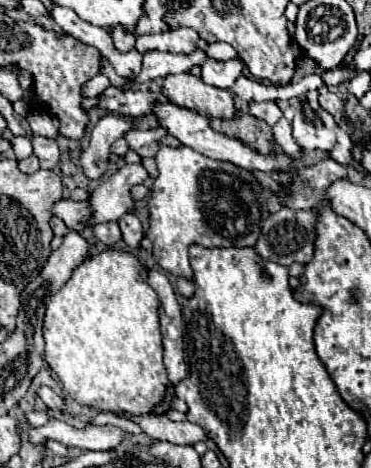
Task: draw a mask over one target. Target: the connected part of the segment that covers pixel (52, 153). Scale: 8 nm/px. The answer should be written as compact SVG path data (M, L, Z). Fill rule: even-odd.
M32 137L32 147L34 147L34 155L40 159L40 167L42 169L54 169L58 165L58 145L52 139L46 137Z

